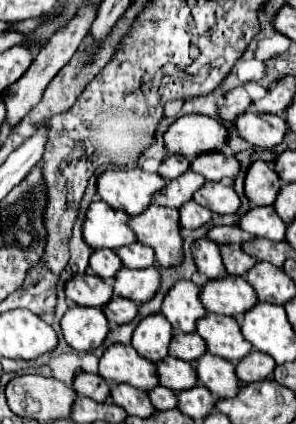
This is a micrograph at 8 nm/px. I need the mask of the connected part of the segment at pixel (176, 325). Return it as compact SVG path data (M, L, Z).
M182 281L174 283L174 287L170 287L170 291L164 295L162 313L166 315L174 331L192 333L196 329L196 321L204 317L206 309L202 307L198 293L198 285L194 285L192 281Z

